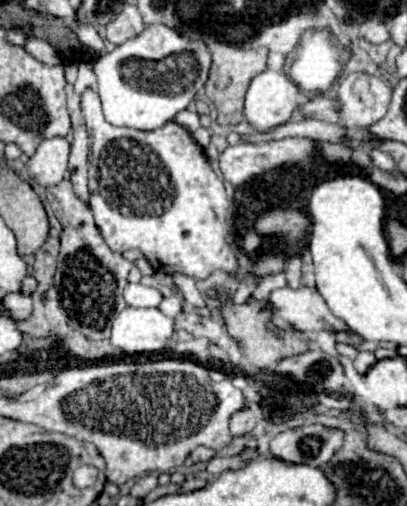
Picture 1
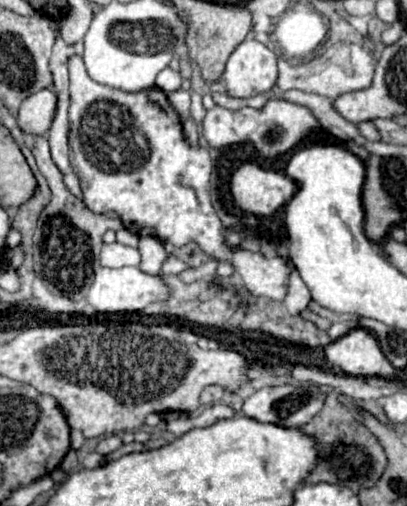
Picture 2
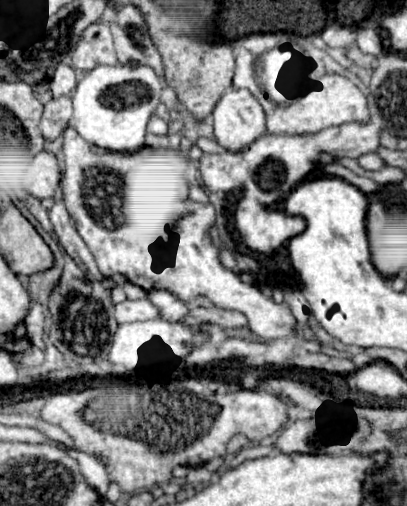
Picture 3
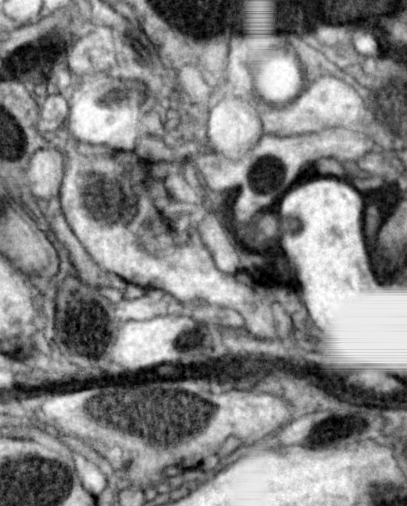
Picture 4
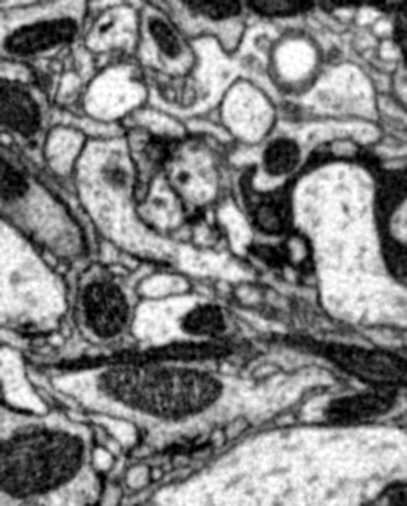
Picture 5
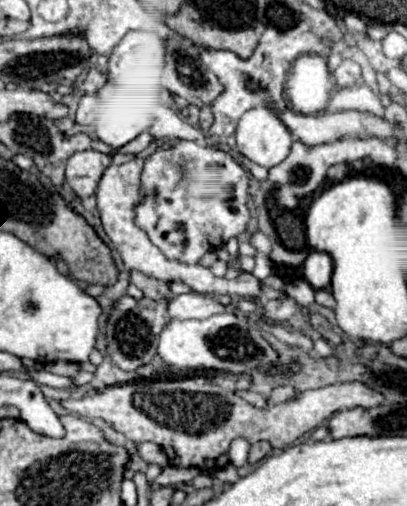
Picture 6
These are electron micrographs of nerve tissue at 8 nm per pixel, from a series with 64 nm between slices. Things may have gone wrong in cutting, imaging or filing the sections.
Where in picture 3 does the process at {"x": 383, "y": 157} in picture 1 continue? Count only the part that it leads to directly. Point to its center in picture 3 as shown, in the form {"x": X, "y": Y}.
{"x": 368, "y": 162}

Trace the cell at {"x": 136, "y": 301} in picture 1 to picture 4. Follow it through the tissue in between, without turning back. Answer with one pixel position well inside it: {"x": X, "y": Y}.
{"x": 130, "y": 309}

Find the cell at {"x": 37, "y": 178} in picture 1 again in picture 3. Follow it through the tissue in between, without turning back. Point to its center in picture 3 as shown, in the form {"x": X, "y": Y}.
{"x": 41, "y": 179}

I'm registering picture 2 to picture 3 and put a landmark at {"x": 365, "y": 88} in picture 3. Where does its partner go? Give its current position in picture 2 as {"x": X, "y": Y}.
{"x": 378, "y": 60}

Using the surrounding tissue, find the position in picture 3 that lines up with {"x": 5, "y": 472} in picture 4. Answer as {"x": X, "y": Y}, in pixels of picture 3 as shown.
{"x": 10, "y": 473}

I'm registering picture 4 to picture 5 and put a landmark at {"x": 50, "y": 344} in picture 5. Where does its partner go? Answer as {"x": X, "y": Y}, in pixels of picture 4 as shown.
{"x": 40, "y": 368}

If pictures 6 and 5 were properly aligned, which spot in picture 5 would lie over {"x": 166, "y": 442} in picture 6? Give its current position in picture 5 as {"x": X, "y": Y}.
{"x": 142, "y": 420}

